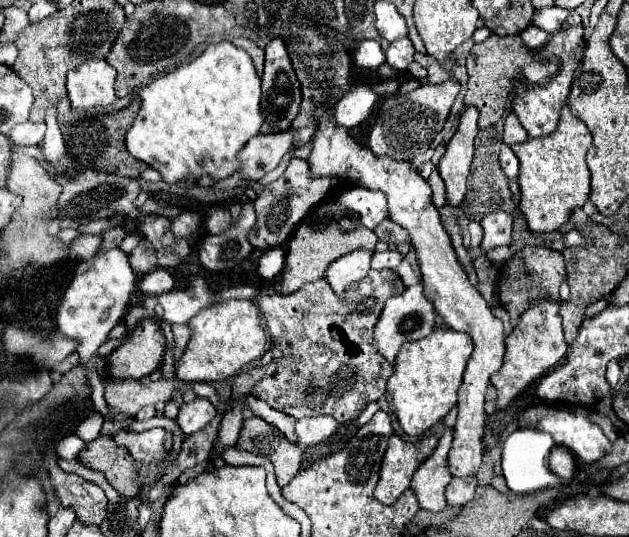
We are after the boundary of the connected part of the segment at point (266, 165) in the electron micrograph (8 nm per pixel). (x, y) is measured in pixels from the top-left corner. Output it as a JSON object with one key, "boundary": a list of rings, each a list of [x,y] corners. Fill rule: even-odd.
{"boundary":[[[293,131],[273,133],[273,135],[255,135],[241,151],[239,151],[239,173],[243,179],[257,181],[265,173],[273,171],[283,155],[291,149]]]}

